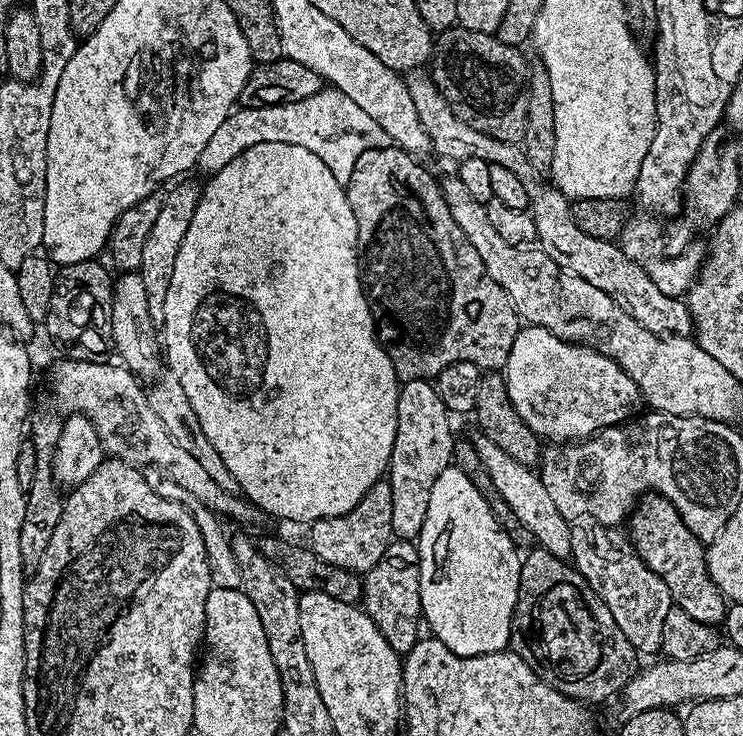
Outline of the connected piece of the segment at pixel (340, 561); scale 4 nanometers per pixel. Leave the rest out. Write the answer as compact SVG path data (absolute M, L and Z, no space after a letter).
M387 479L377 480L374 486L346 514L338 514L330 518L311 521L307 525L308 539L307 548L313 551L323 562L330 562L333 566L355 574L368 572L386 554L388 545L392 543L392 523L390 513L392 506L392 488Z

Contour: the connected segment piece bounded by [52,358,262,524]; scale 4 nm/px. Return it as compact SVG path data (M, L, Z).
M67 358L61 361L52 372L52 388L57 398L69 408L69 413L88 417L88 421L98 430L98 438L109 457L137 466L157 464L171 474L178 486L194 494L202 506L221 517L229 516L240 524L252 524L256 519L261 519L259 508L245 502L235 492L222 490L222 486L218 486L210 474L206 474L205 468L192 455L186 454L186 450L174 442L174 438L170 438L166 426L162 426L162 418L150 410L148 393L141 381L123 363L108 364Z

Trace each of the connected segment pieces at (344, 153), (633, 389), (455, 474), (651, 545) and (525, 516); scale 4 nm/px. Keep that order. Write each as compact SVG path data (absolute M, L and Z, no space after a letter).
M328 86L321 89L318 94L294 103L235 109L217 127L217 131L200 152L196 163L197 173L204 174L206 178L211 177L238 154L244 153L250 146L260 142L287 142L313 151L329 167L334 178L345 186L350 180L355 163L366 150L391 145L386 130L382 130L382 126L379 126L366 110L355 105L346 94Z
M521 327L502 375L518 417L544 442L585 440L604 428L631 421L642 408L634 378L618 362L595 348L558 338L545 328Z
M450 466L446 470L442 470L442 474L438 474L438 478L430 490L430 506L426 506L426 522L422 522L418 547L420 549L420 610L422 617L430 622L433 637L441 640L448 649L459 656L481 656L491 652L505 651L512 638L512 625L516 616L516 599L519 597L521 586L520 566L522 556L518 551L518 545L508 537L506 530L490 510L486 498L482 498L482 494L474 486L474 482L470 482L470 478L466 478L466 474L462 474L460 468Z
M645 495L631 513L631 524L630 539L636 553L646 567L654 570L654 574L658 574L662 582L666 582L666 590L670 590L673 605L686 610L686 614L690 614L694 622L723 625L726 597L710 578L705 545L690 531L686 522L682 522L676 507L665 496Z
M481 434L476 438L477 440L474 440L476 457L480 459L485 474L490 478L494 490L498 490L498 494L502 494L502 498L506 498L506 506L510 506L510 510L514 510L518 522L522 522L522 526L526 526L526 530L530 530L532 540L539 547L549 551L553 558L571 557L570 521L562 514L558 514L558 509L554 507L554 502L550 498L550 493L546 491L546 486L542 486L539 475L531 467L515 461L501 447L496 446L490 438Z

